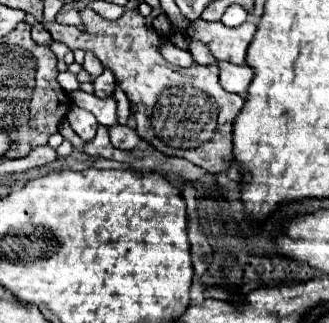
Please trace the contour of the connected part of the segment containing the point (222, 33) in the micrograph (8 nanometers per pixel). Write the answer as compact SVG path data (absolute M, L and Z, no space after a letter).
M197 19L189 23L187 33L191 39L205 43L217 59L243 65L245 55L247 55L247 45L253 41L255 29L257 27L253 23L243 23L239 27L227 27L221 21Z

